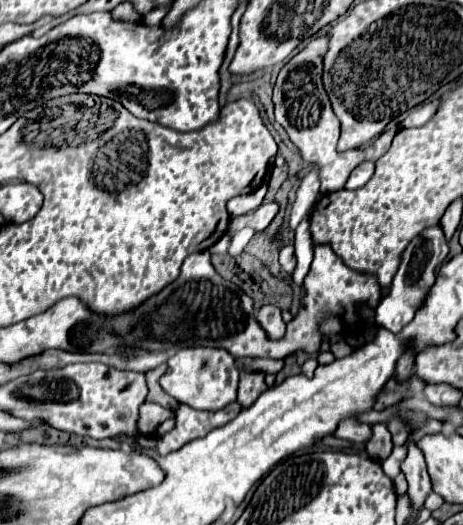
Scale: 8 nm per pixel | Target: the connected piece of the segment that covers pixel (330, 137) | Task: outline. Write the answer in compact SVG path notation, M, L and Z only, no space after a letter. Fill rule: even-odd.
M319 36L311 40L297 56L293 56L277 74L277 82L273 88L273 104L275 104L275 120L287 130L291 142L299 148L301 156L311 164L319 166L321 174L321 192L335 192L345 186L349 174L363 160L375 162L389 150L396 130L385 130L372 144L354 150L337 150L339 140L339 122L327 98L323 86L323 54L327 52L327 36Z

